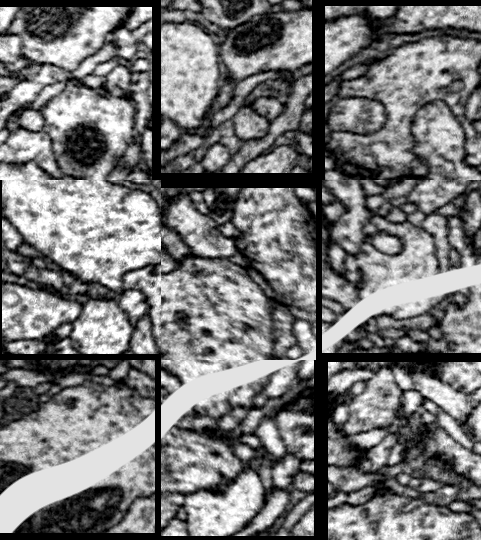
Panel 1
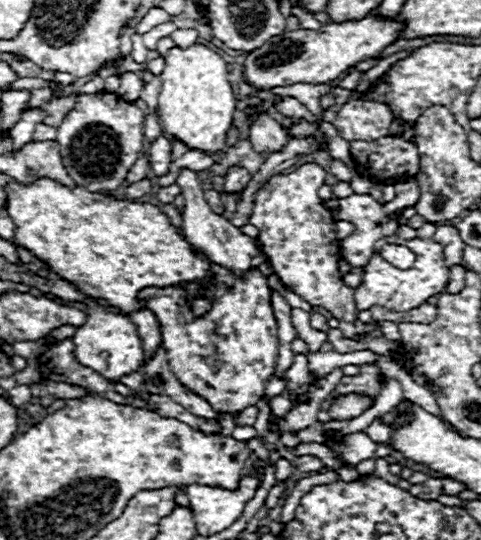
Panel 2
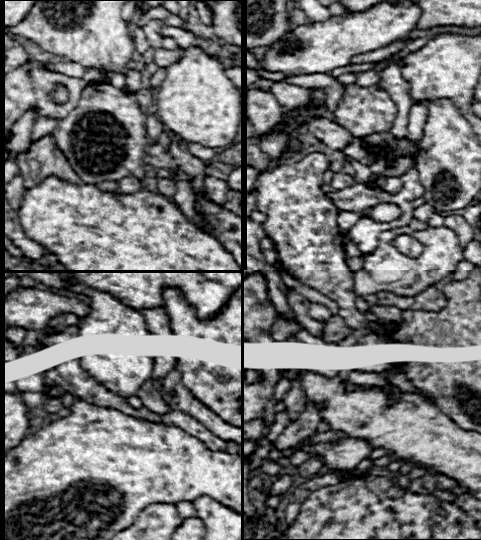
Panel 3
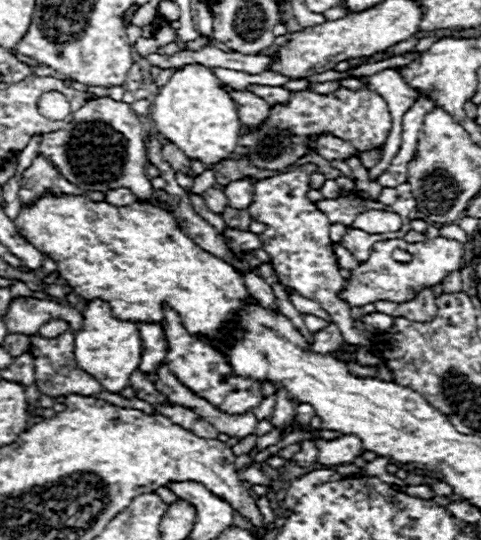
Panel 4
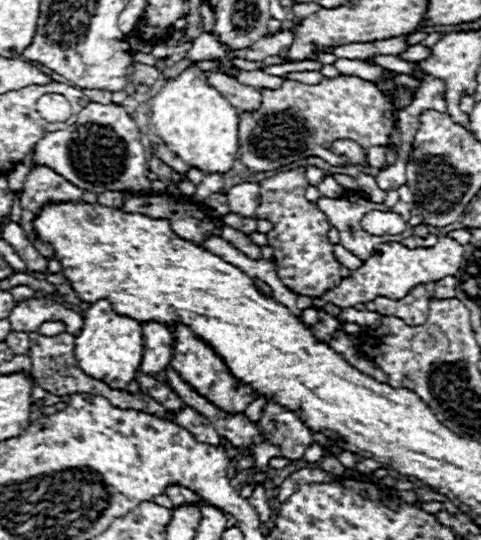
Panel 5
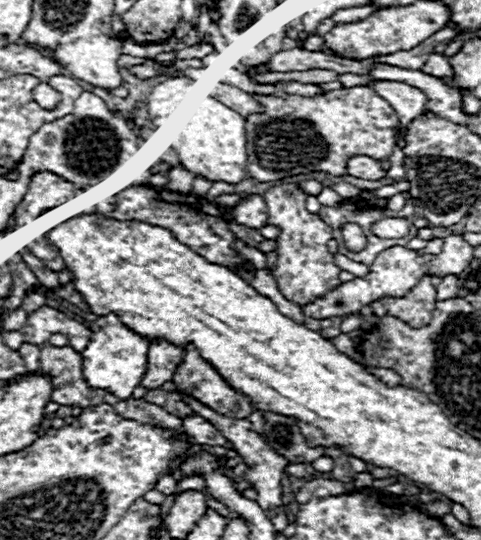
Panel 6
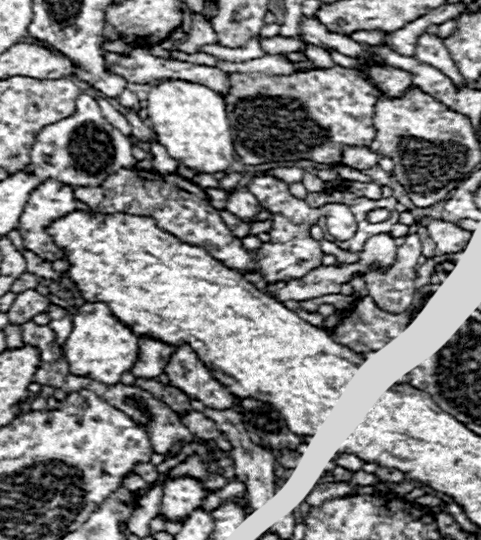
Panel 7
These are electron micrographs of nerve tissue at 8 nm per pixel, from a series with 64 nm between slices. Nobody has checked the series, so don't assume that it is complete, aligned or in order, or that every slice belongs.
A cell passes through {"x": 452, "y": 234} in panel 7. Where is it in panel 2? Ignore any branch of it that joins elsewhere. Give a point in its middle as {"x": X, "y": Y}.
{"x": 383, "y": 285}

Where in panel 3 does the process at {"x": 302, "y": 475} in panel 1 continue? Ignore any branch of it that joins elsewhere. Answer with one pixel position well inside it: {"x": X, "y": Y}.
{"x": 311, "y": 467}

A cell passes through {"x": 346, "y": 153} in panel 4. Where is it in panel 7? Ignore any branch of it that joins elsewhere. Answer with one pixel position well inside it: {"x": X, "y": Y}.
{"x": 359, "y": 157}

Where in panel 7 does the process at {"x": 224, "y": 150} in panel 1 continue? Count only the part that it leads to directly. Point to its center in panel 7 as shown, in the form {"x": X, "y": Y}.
{"x": 242, "y": 205}

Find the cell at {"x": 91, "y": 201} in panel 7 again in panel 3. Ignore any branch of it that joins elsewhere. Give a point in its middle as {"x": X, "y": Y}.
{"x": 130, "y": 184}

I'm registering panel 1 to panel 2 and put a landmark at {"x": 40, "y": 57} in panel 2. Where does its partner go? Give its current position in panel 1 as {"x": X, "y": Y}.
{"x": 30, "y": 53}

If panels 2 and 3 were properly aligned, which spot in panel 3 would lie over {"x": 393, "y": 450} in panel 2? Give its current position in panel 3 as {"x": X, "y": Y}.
{"x": 394, "y": 448}

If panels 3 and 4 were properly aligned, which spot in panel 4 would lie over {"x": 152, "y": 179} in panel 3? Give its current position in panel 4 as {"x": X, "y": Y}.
{"x": 149, "y": 189}

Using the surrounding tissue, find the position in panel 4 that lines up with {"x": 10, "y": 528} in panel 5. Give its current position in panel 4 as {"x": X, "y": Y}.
{"x": 8, "y": 536}

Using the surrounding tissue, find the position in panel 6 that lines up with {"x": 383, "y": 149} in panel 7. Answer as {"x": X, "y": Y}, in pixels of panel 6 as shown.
{"x": 398, "y": 163}

